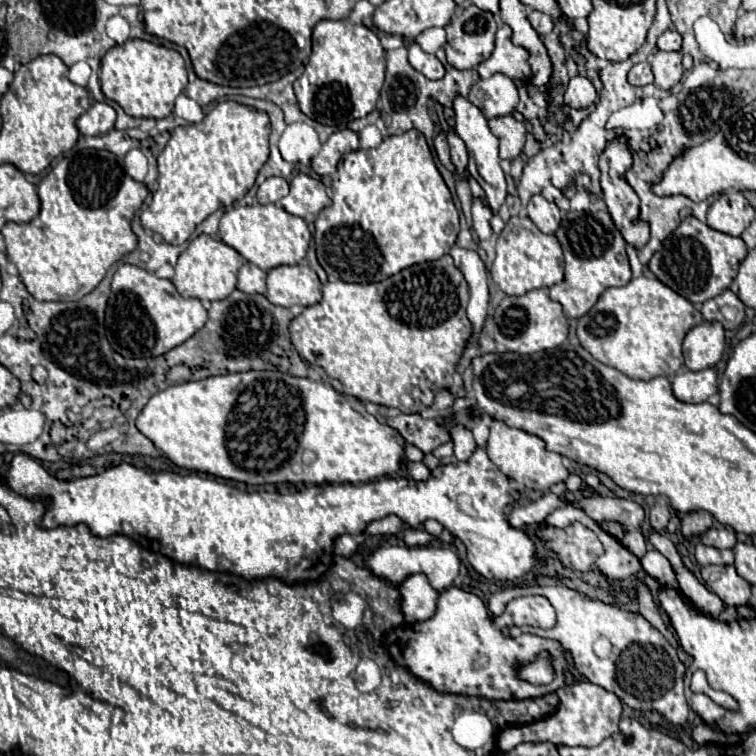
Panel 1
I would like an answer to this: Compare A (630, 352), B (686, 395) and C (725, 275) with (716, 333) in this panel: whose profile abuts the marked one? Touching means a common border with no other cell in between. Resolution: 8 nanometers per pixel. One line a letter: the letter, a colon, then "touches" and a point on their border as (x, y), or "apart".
A: touches (683, 341)
B: touches (700, 369)
C: apart

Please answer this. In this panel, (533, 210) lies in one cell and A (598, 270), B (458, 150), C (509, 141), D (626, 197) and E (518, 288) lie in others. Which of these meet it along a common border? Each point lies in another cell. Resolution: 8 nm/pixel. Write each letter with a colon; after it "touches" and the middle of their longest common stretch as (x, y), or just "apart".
A: touches (559, 223)
B: apart
C: apart
D: apart
E: touches (536, 225)

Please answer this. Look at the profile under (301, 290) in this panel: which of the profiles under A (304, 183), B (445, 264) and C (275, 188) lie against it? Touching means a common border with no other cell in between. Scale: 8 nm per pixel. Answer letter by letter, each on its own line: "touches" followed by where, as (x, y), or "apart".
A: apart
B: touches (317, 301)
C: apart

